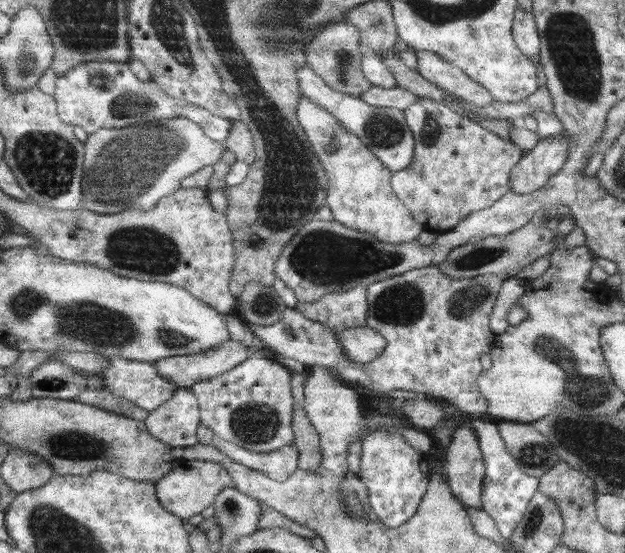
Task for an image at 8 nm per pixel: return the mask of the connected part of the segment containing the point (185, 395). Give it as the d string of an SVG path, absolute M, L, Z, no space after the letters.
M179 387L170 400L150 411L144 424L148 432L170 447L190 447L199 444L199 404L193 391Z

